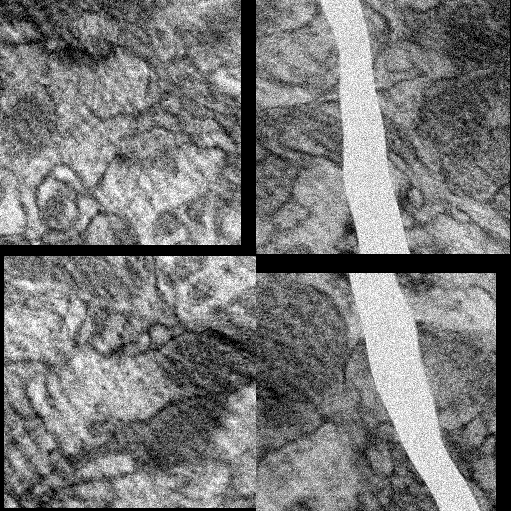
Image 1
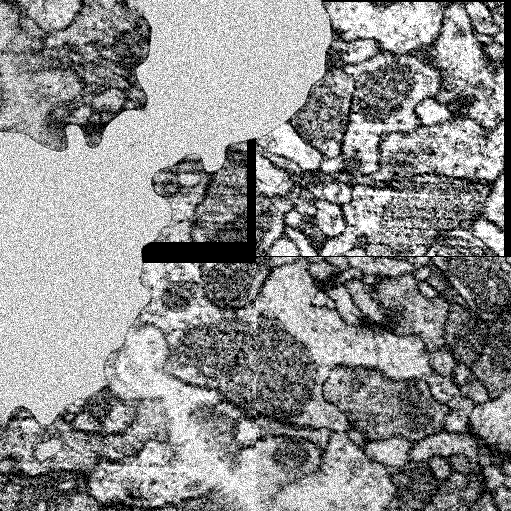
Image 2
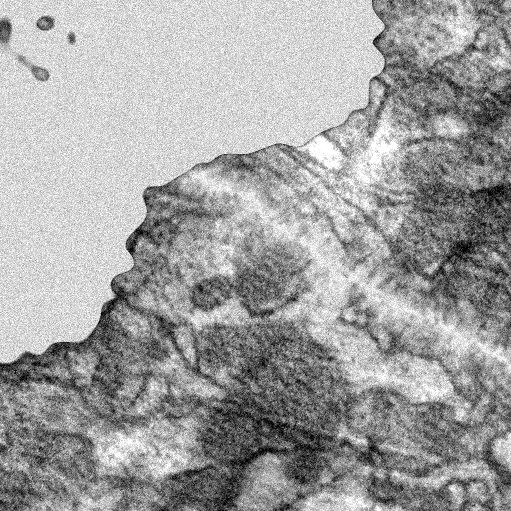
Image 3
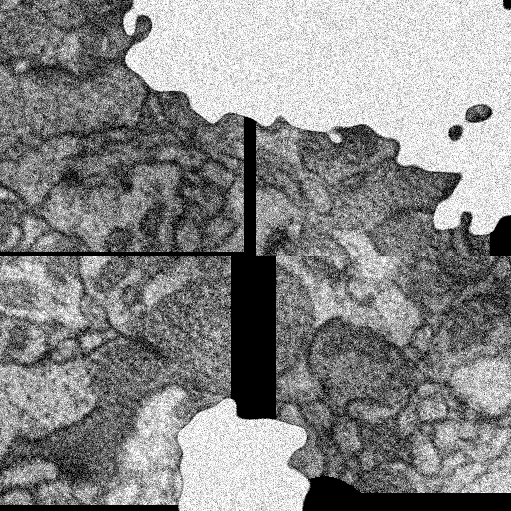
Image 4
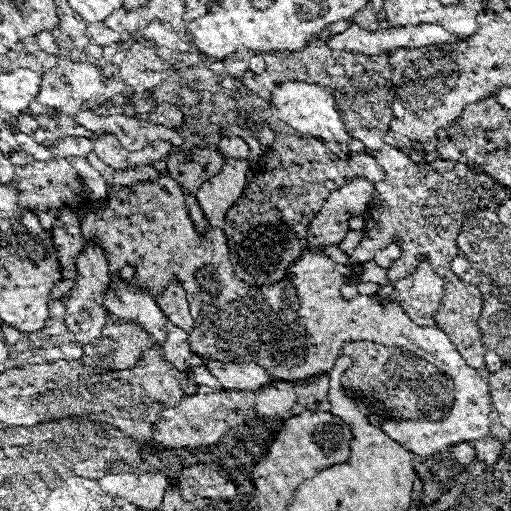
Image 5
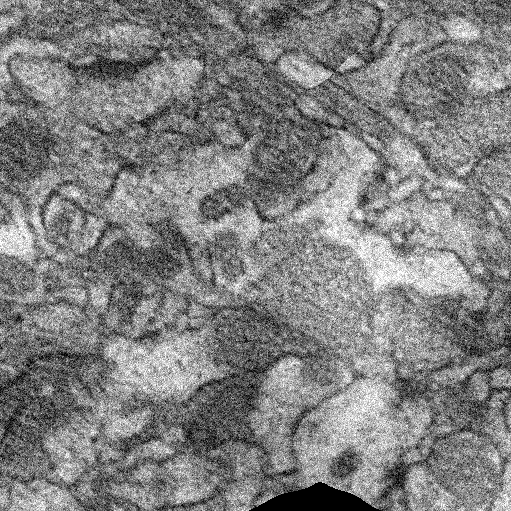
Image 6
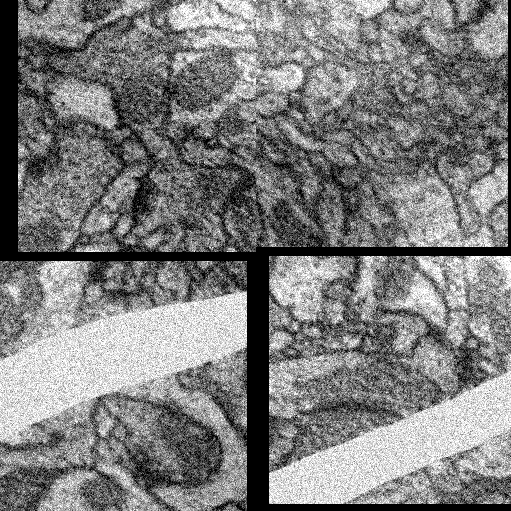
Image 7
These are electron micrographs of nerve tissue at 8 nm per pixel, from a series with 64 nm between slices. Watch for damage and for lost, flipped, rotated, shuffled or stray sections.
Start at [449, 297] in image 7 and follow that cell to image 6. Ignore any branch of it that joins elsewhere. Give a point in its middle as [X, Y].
[203, 268]

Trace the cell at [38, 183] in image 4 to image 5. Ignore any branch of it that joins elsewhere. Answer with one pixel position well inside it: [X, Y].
[44, 188]

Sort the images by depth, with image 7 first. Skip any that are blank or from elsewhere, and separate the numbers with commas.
7, 5, 2, 3, 6, 1, 4

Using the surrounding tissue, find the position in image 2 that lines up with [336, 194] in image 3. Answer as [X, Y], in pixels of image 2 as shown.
[313, 192]

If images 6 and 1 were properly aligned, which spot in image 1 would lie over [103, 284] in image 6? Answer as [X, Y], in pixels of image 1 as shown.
[83, 293]

